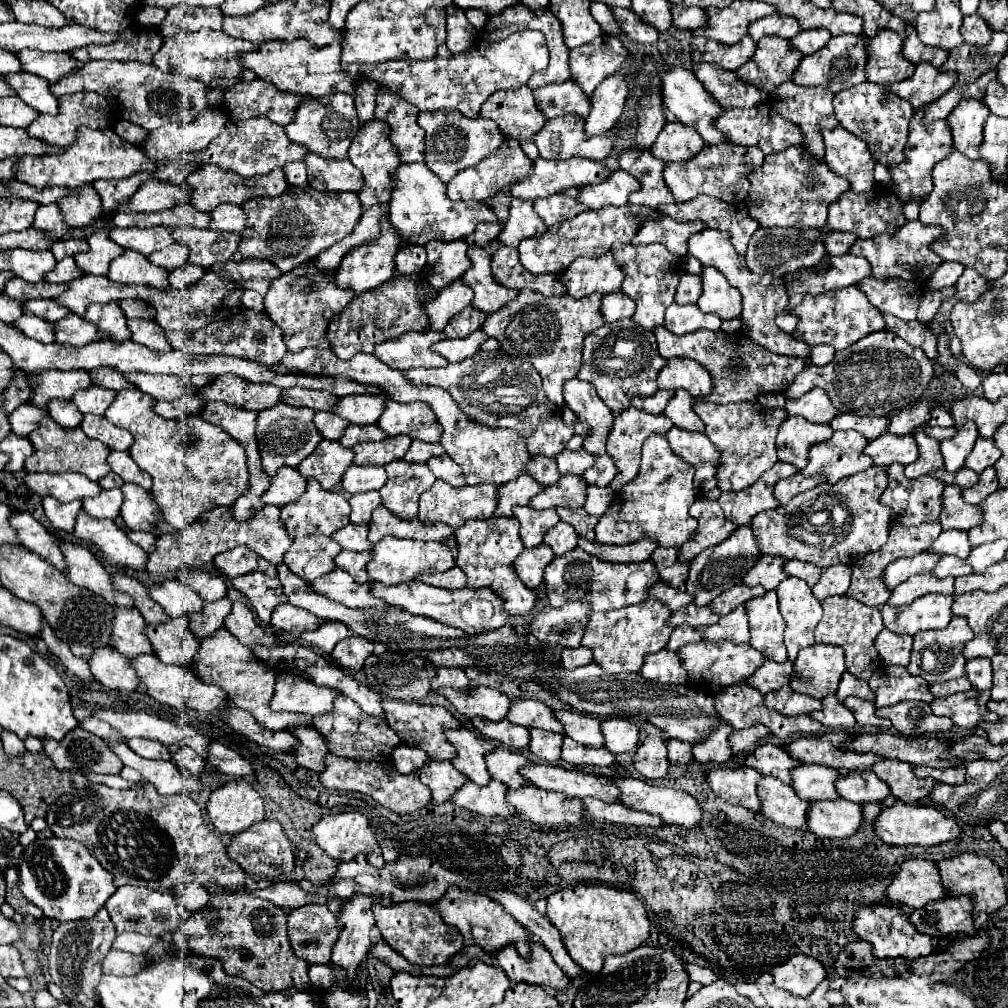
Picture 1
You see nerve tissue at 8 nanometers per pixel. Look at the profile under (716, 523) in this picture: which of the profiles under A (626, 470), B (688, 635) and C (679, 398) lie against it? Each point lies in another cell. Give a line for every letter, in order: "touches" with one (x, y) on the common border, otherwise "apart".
A: apart
B: apart
C: apart

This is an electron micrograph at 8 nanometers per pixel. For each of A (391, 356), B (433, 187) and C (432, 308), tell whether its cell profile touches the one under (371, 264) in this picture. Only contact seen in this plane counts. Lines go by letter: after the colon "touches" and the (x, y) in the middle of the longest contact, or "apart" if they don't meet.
A: apart
B: touches (395, 229)
C: apart

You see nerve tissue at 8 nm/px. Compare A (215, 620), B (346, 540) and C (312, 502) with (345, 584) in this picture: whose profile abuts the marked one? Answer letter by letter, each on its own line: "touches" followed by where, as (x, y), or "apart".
A: apart
B: apart
C: touches (323, 574)

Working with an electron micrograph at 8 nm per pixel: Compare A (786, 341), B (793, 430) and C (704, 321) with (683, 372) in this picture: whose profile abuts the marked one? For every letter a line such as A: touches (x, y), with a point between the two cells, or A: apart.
A: apart
B: apart
C: apart

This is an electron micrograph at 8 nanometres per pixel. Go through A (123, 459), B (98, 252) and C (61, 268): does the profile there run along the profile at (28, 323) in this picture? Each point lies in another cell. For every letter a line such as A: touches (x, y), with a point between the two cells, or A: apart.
A: apart
B: apart
C: apart

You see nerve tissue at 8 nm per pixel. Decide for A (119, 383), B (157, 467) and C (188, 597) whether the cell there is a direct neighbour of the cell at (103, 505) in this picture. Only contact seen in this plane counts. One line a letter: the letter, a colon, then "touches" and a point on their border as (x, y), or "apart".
A: apart
B: apart
C: apart

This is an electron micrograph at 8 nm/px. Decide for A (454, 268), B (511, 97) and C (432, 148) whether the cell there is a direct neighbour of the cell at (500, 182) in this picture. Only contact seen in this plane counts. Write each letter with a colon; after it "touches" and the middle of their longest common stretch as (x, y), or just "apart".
A: apart
B: touches (514, 138)
C: touches (478, 163)

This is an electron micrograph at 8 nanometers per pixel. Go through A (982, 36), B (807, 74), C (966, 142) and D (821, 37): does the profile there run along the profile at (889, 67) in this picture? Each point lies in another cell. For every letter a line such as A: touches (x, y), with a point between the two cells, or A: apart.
A: apart
B: touches (867, 58)
C: apart
D: apart

